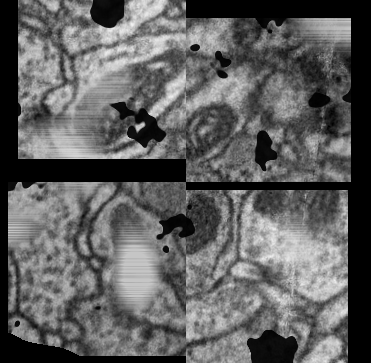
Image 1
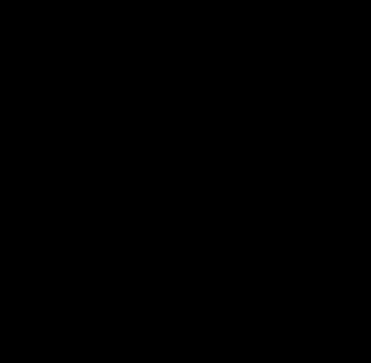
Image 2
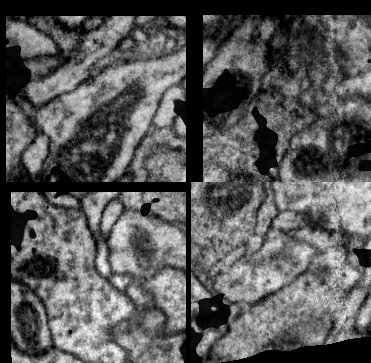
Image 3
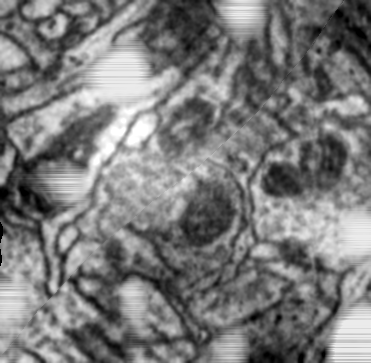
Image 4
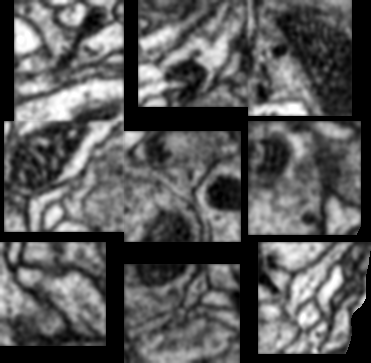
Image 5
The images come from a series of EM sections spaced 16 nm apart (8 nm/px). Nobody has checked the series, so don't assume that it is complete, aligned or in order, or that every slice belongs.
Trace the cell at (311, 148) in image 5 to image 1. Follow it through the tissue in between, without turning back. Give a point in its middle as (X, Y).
(306, 225)

